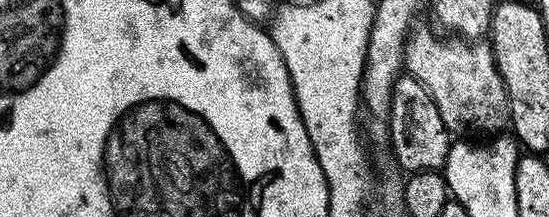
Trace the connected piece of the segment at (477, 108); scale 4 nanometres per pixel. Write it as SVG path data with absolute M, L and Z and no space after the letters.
M422 24L414 27L405 47L405 70L433 96L447 131L453 136L495 136L506 131L511 120L509 96L490 45L483 40L440 36L432 30Z

